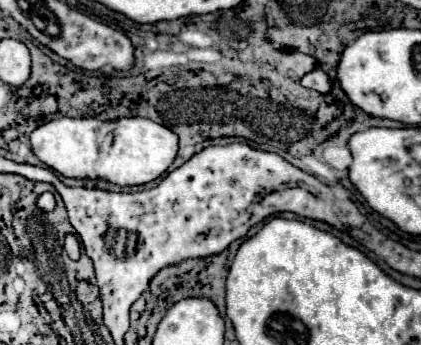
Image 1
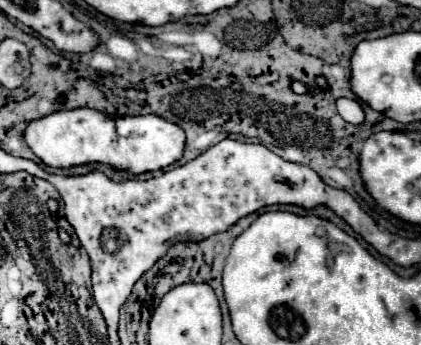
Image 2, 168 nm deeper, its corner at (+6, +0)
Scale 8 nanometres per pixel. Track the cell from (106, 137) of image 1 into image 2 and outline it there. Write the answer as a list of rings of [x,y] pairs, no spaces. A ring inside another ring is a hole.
[[[71,109],[31,121],[25,129],[25,141],[31,151],[49,167],[69,169],[87,163],[105,163],[117,171],[139,175],[165,169],[181,159],[185,133],[179,125],[173,125],[157,115],[107,117],[95,109]]]

